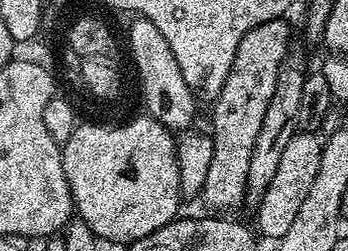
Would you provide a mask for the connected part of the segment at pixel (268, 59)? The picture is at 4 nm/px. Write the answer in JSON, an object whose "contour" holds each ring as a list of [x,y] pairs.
{"contour":[[[279,19],[266,21],[265,24],[253,27],[247,32],[231,60],[231,70],[219,96],[214,98],[215,110],[211,113],[210,132],[213,134],[215,150],[213,163],[209,163],[209,176],[205,179],[205,187],[201,194],[201,201],[212,205],[215,208],[212,210],[227,211],[223,209],[244,204],[249,179],[249,161],[253,159],[253,145],[257,139],[257,131],[261,131],[263,114],[259,111],[243,113],[243,93],[247,97],[263,99],[275,88],[279,67],[285,57],[284,46],[279,46],[279,40],[287,33],[283,23]]]}

